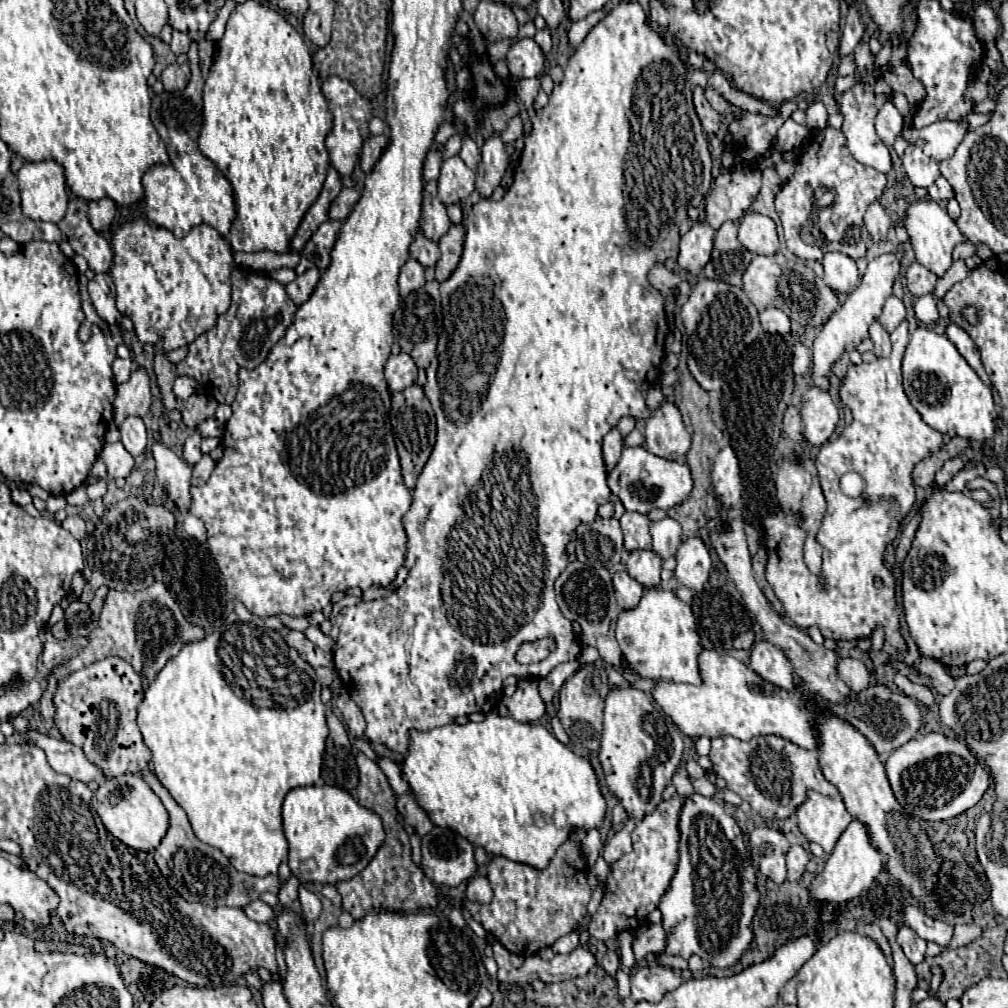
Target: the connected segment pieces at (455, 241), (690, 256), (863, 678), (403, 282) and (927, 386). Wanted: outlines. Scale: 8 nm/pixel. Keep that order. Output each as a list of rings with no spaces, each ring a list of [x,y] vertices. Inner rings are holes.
[[[452,225],[450,231],[438,241],[440,247],[440,259],[436,263],[436,281],[446,281],[452,271],[458,267],[460,257],[462,257],[462,247],[464,247],[464,235],[466,227],[464,225]]]
[[[700,221],[692,225],[690,231],[680,239],[678,265],[688,273],[698,275],[704,269],[704,265],[710,261],[714,237],[716,237],[716,229],[712,229],[708,223]]]
[[[844,657],[838,659],[838,677],[852,689],[852,691],[862,691],[870,685],[870,673],[866,665],[860,659],[854,657]]]
[[[408,259],[406,265],[400,271],[398,287],[400,287],[400,297],[406,297],[408,293],[416,291],[418,287],[424,285],[424,267],[418,267],[414,259]]]
[[[920,325],[906,347],[902,359],[902,375],[904,375],[904,391],[920,413],[920,417],[936,431],[948,437],[964,437],[986,441],[994,437],[996,431],[996,405],[992,399],[992,389],[982,383],[976,371],[966,363],[966,359],[958,353],[952,341],[946,335],[938,335],[936,331]]]

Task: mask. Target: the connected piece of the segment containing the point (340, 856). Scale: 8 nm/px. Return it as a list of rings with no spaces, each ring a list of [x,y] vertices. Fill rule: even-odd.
[[[322,785],[322,787],[292,789],[284,799],[282,817],[284,817],[284,833],[286,833],[286,839],[290,843],[288,865],[292,869],[292,875],[300,883],[336,885],[338,881],[352,879],[354,875],[358,875],[370,863],[370,859],[376,855],[376,851],[378,851],[378,847],[382,845],[382,839],[384,839],[382,821],[378,819],[378,815],[360,807],[358,801],[348,791],[342,791],[338,787]]]

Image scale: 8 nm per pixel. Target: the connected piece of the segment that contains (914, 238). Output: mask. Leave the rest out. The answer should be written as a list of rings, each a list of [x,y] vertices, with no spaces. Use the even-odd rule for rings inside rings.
[[[912,201],[908,205],[908,215],[904,217],[904,225],[910,235],[910,243],[914,247],[918,263],[922,263],[936,277],[944,277],[944,273],[952,267],[952,249],[966,239],[958,231],[956,223],[950,219],[946,209],[942,209],[934,201]]]

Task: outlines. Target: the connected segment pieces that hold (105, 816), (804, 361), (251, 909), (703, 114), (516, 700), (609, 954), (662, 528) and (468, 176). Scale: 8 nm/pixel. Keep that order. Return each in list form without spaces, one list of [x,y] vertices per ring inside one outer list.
[[[120,775],[100,783],[94,793],[94,809],[100,815],[104,827],[124,845],[136,851],[152,851],[160,845],[168,831],[168,811],[156,793],[140,775]]]
[[[796,343],[796,345],[794,345],[794,359],[792,359],[792,369],[794,369],[794,373],[796,373],[796,375],[808,375],[810,363],[812,363],[812,359],[810,359],[808,349],[806,349],[802,343]]]
[[[254,901],[254,903],[250,903],[250,905],[246,905],[244,907],[244,913],[252,919],[252,921],[258,921],[258,923],[268,923],[268,921],[272,921],[274,917],[276,917],[276,913],[274,913],[274,909],[268,905],[268,903],[264,903],[264,901]]]
[[[692,87],[692,91],[694,91],[694,107],[696,107],[696,113],[700,117],[702,129],[706,133],[716,133],[718,127],[720,127],[720,115],[706,101],[702,87]]]
[[[520,679],[516,693],[502,699],[512,713],[512,719],[520,723],[538,721],[544,715],[544,701],[538,693],[538,679]]]
[[[610,947],[610,949],[606,951],[606,955],[604,955],[604,959],[602,959],[602,965],[604,965],[604,969],[610,973],[610,977],[614,977],[616,969],[620,967],[620,957],[618,957],[618,953],[616,953],[614,947]]]
[[[666,517],[658,523],[650,525],[650,533],[652,533],[652,541],[654,541],[654,551],[662,557],[668,559],[676,553],[678,545],[680,545],[680,537],[682,537],[682,527],[678,521]]]
[[[458,155],[448,157],[442,163],[442,171],[438,177],[440,201],[444,205],[450,205],[450,203],[468,199],[470,193],[474,191],[474,179],[476,179],[476,173],[472,169],[468,169]]]

